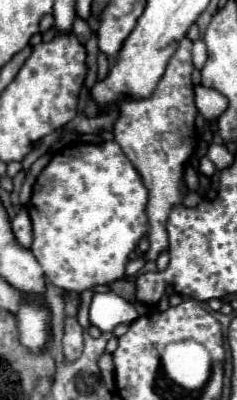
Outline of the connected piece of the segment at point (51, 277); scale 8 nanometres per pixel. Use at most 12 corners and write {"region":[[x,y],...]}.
{"region":[[115,141],[39,173],[31,253],[67,293],[125,275],[149,231]]}

